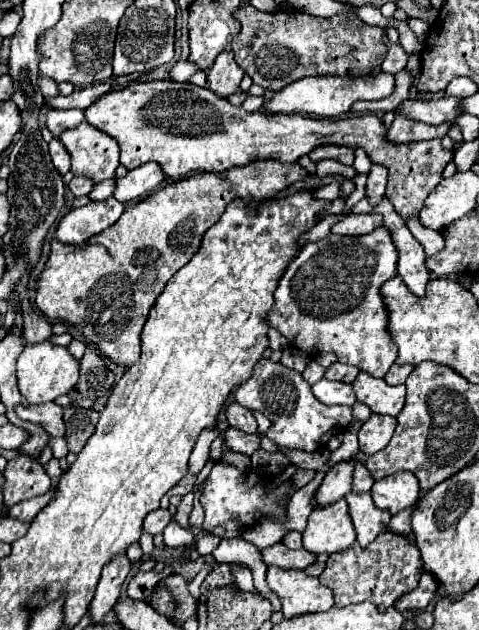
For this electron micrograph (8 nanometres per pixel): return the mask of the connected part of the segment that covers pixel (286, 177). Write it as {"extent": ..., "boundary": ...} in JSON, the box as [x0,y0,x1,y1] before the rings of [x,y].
{"extent":[35,160,307,366],"boundary":[[[257,160],[247,166],[235,166],[221,174],[201,172],[167,184],[165,188],[147,196],[145,200],[125,208],[125,212],[113,226],[89,238],[81,246],[67,246],[57,240],[51,240],[51,254],[45,264],[45,270],[39,276],[35,304],[49,320],[61,320],[73,326],[87,338],[87,342],[91,342],[101,354],[105,354],[113,362],[121,366],[131,366],[139,360],[141,330],[147,322],[149,310],[161,296],[169,278],[195,256],[203,234],[217,222],[217,218],[221,218],[225,206],[235,198],[243,198],[249,202],[273,198],[277,192],[305,176],[307,170],[299,164],[283,164],[279,160]]]}

